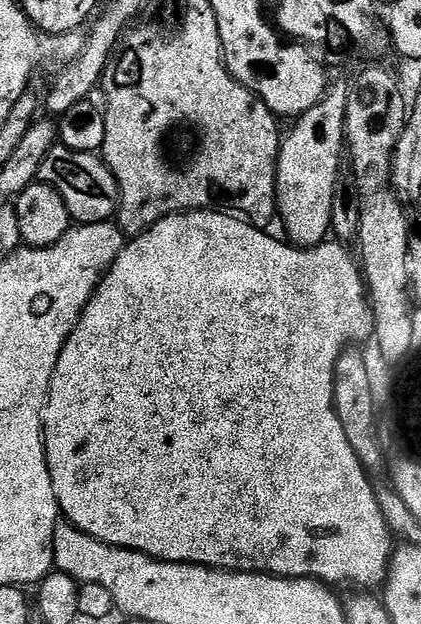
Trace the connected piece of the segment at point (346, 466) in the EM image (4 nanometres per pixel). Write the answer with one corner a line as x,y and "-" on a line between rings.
202,209
163,217
154,227
150,227
142,235
132,236
126,242
125,248
109,266
109,272
105,274
105,278
89,298
89,304
85,306
85,312
77,322
77,327
65,343
61,362
55,365
55,373
51,377
49,401
45,404
45,452
51,481
55,485
57,506
60,514
83,533
107,545
126,547
149,555
153,559
161,559
164,563
197,563
200,567
220,567
223,571
252,571
258,575
280,575
282,579
315,579
326,585
354,583
357,586
354,588
357,589
377,589
387,578
389,561
395,550
395,539
383,513
380,512
379,502
376,501
375,483
369,480
372,479
370,472
366,471
359,457
355,457
355,449
351,449
351,441
347,441
347,433
343,433
343,425
339,422
337,410
333,407
333,374
342,351
346,350
347,345
352,344
349,343
352,339
370,338
373,329
365,276
358,256
354,252
352,255
341,243
326,241
317,247
302,249
284,238
276,239
275,236
268,235
269,233
268,230
255,227
252,222
236,214
226,213
221,209

